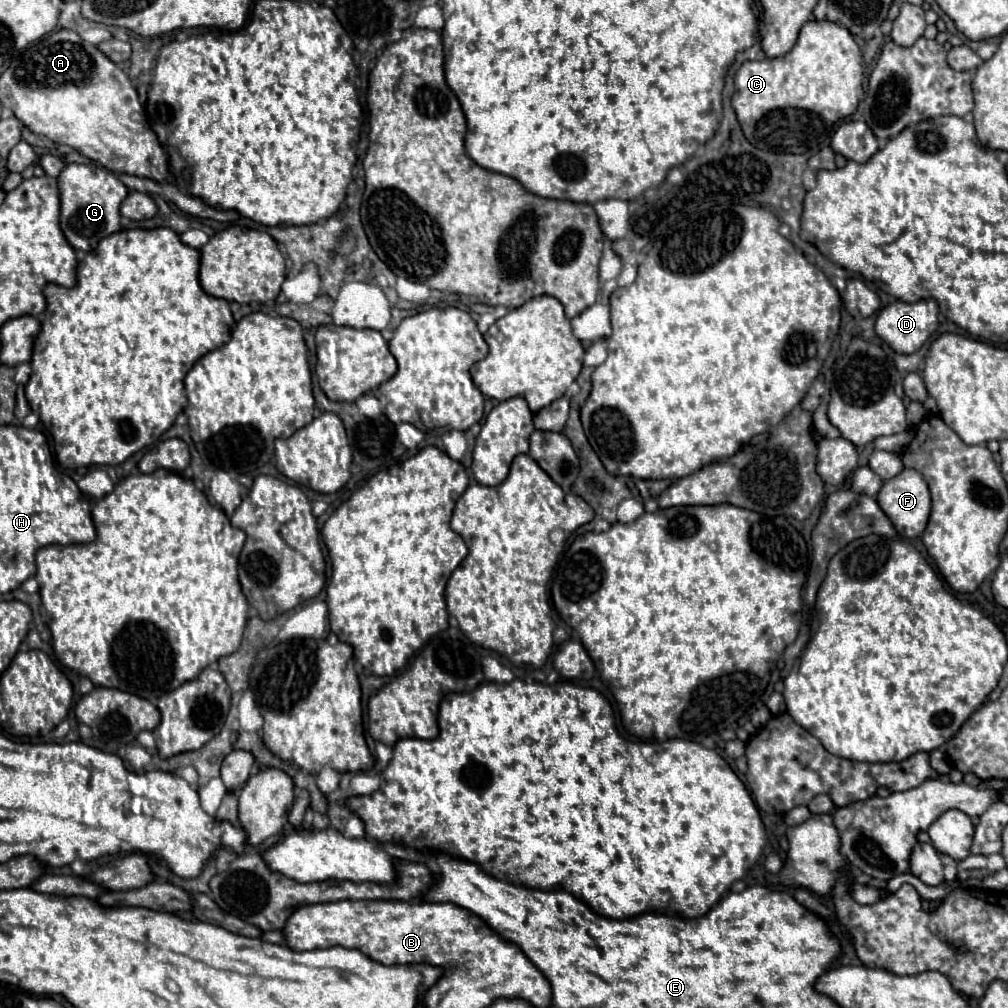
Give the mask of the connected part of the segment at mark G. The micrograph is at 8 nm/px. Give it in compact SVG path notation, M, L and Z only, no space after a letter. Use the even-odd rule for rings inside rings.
M66 164L58 176L58 188L62 200L60 228L72 248L90 252L102 238L120 230L120 204L128 196L128 188L116 178L114 172L102 166Z

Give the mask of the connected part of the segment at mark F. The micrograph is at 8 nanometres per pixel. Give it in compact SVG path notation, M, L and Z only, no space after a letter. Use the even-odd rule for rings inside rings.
M904 468L898 476L886 480L876 500L902 538L918 538L924 532L928 524L928 516L930 516L930 492L928 492L928 484L924 482L918 470Z

